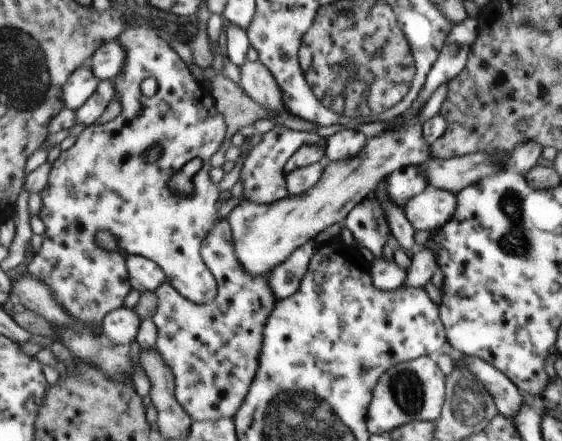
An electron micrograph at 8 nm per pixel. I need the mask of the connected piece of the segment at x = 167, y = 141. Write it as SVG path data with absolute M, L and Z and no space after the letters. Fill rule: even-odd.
M127 27L122 32L122 35L115 38L115 42L119 44L119 48L125 50L125 52L123 52L125 62L123 62L121 70L117 70L117 74L111 78L111 82L113 82L114 85L115 97L118 99L121 106L121 112L119 112L119 115L113 118L113 120L105 124L94 123L93 125L85 127L79 136L77 136L77 140L75 140L73 146L64 152L61 151L57 160L55 160L53 164L50 164L47 186L40 192L41 210L39 210L39 214L37 214L43 226L46 227L46 232L43 232L43 242L39 246L39 250L33 255L31 262L27 262L27 266L25 266L27 272L33 273L39 280L45 281L46 284L50 286L54 292L54 296L58 298L59 304L74 318L74 321L79 320L79 322L89 324L89 326L93 328L90 331L97 334L100 334L103 318L111 311L121 307L125 296L127 296L129 292L130 282L127 278L125 262L127 255L147 257L149 260L155 261L155 264L158 264L165 273L167 282L172 285L181 296L186 297L186 299L193 302L193 304L202 305L213 302L213 300L217 298L217 281L214 279L210 268L202 260L199 246L202 246L206 238L205 232L211 232L211 230L223 220L223 218L217 218L217 210L219 210L219 206L221 206L221 202L217 202L217 200L219 200L219 192L217 192L217 186L213 186L213 182L211 182L211 178L207 176L207 172L209 172L209 158L211 158L211 154L217 152L217 148L221 146L221 142L223 142L223 138L225 138L225 122L223 122L221 114L217 112L212 97L209 96L209 91L203 90L203 86L199 86L199 84L191 78L189 70L185 68L185 63L181 62L181 58L179 58L179 56L167 46L165 40L155 34L153 30L141 27ZM146 78L153 78L155 82L157 82L157 91L149 98L146 98L140 92L141 81ZM149 144L159 144L159 146L163 148L163 154L161 154L161 158L159 158L155 164L143 164L143 160L141 160L141 150L143 150L145 146L149 146ZM192 159L198 159L202 163L197 173L191 178L191 180L193 180L193 194L185 198L185 196L179 196L179 194L171 192L171 190L167 188L167 180L177 174L185 162L191 161ZM101 230L107 230L107 232L113 234L113 238L117 240L117 250L110 252L109 250L105 250L105 248L101 248L101 246L97 246L95 234L101 232Z

